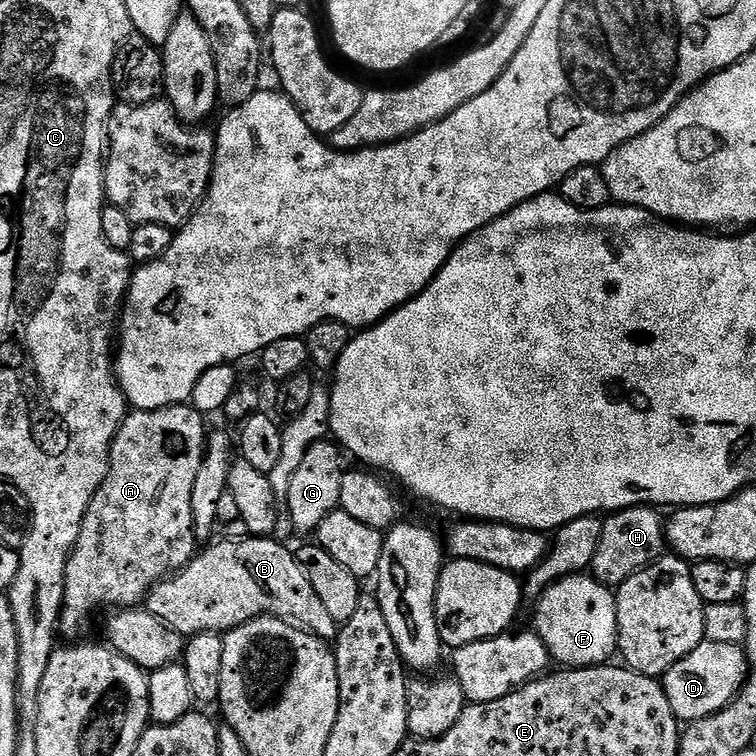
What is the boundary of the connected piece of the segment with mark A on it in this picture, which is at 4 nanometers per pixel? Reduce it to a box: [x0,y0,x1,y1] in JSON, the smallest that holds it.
[58,403,206,642]

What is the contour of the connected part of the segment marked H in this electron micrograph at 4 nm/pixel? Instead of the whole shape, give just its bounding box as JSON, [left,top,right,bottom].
[590,504,666,589]

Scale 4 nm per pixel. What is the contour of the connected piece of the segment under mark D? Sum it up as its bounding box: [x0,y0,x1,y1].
[662,640,750,722]

